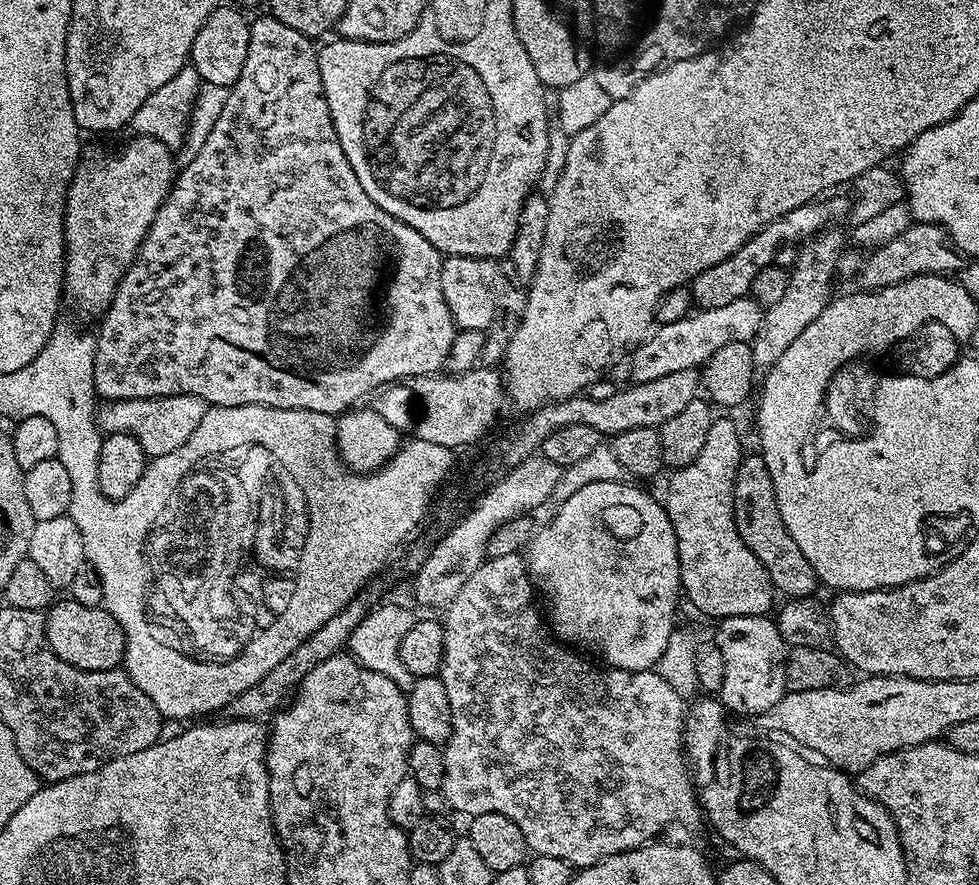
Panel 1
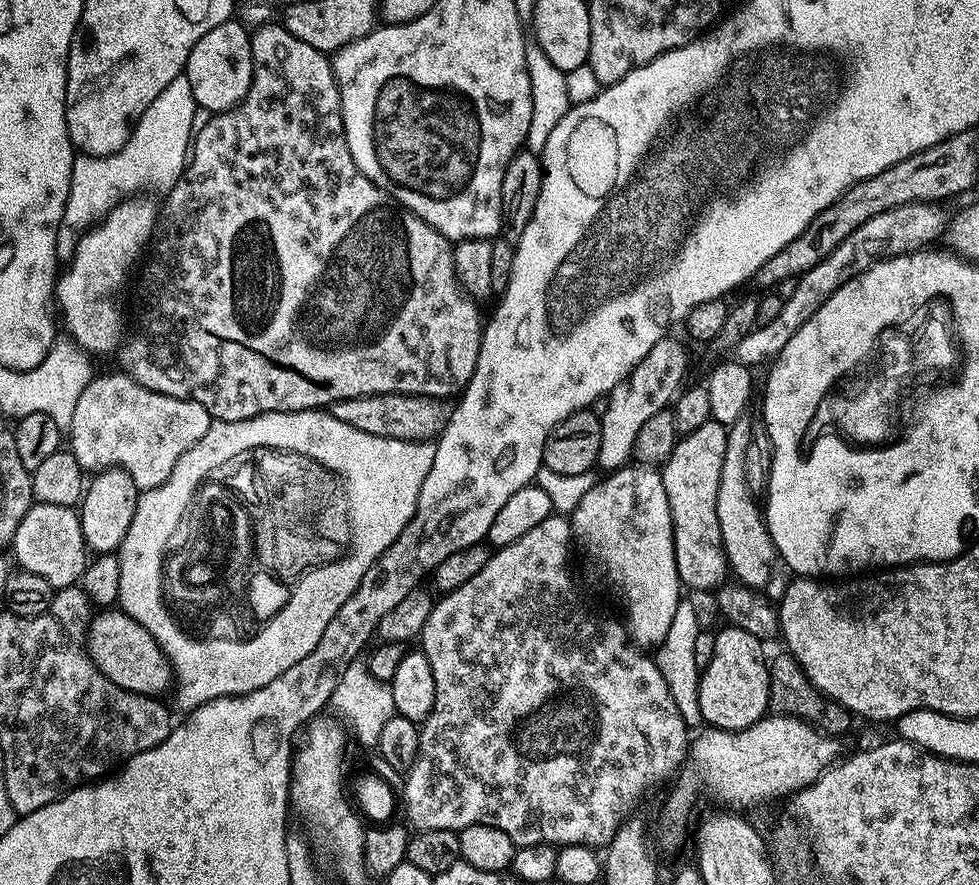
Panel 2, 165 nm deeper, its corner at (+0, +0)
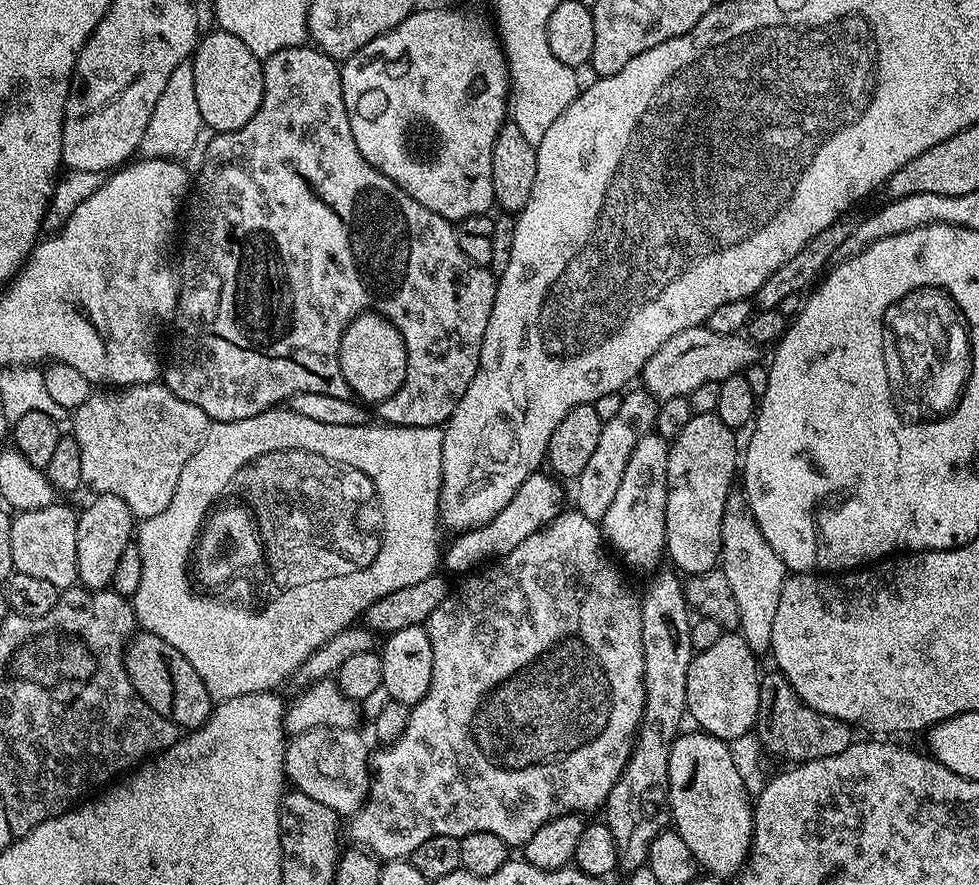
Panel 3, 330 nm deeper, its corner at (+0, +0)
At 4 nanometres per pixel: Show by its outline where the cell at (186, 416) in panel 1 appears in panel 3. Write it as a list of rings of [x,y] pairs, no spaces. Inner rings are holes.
[[[163,383],[129,384],[115,390],[96,390],[92,397],[75,409],[71,435],[76,437],[78,450],[82,450],[82,478],[96,494],[114,494],[130,506],[133,517],[147,518],[162,514],[174,498],[182,466],[190,462],[194,450],[204,441],[210,427],[208,415],[190,402],[182,402]]]

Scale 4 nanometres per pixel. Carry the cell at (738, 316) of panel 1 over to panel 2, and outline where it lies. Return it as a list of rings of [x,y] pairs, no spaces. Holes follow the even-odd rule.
[[[673,338],[658,341],[654,350],[634,366],[625,383],[619,384],[606,397],[608,409],[600,416],[602,446],[598,450],[597,465],[604,470],[623,468],[632,460],[634,438],[645,422],[659,412],[665,411],[676,400],[681,391],[680,383],[688,370],[688,352]]]

